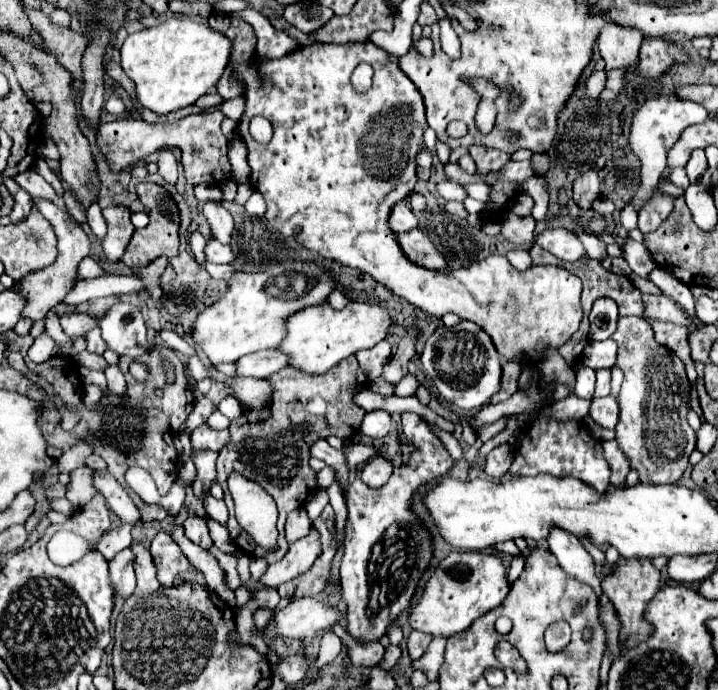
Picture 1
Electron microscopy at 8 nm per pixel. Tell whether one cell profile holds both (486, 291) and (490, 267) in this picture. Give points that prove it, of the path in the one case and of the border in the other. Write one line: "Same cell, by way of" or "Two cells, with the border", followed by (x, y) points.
Same cell, by way of (489, 279)

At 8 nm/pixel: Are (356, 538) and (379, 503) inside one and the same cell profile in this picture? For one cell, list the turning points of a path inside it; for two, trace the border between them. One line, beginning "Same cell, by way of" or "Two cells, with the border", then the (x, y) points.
Same cell, by way of (374, 523)

